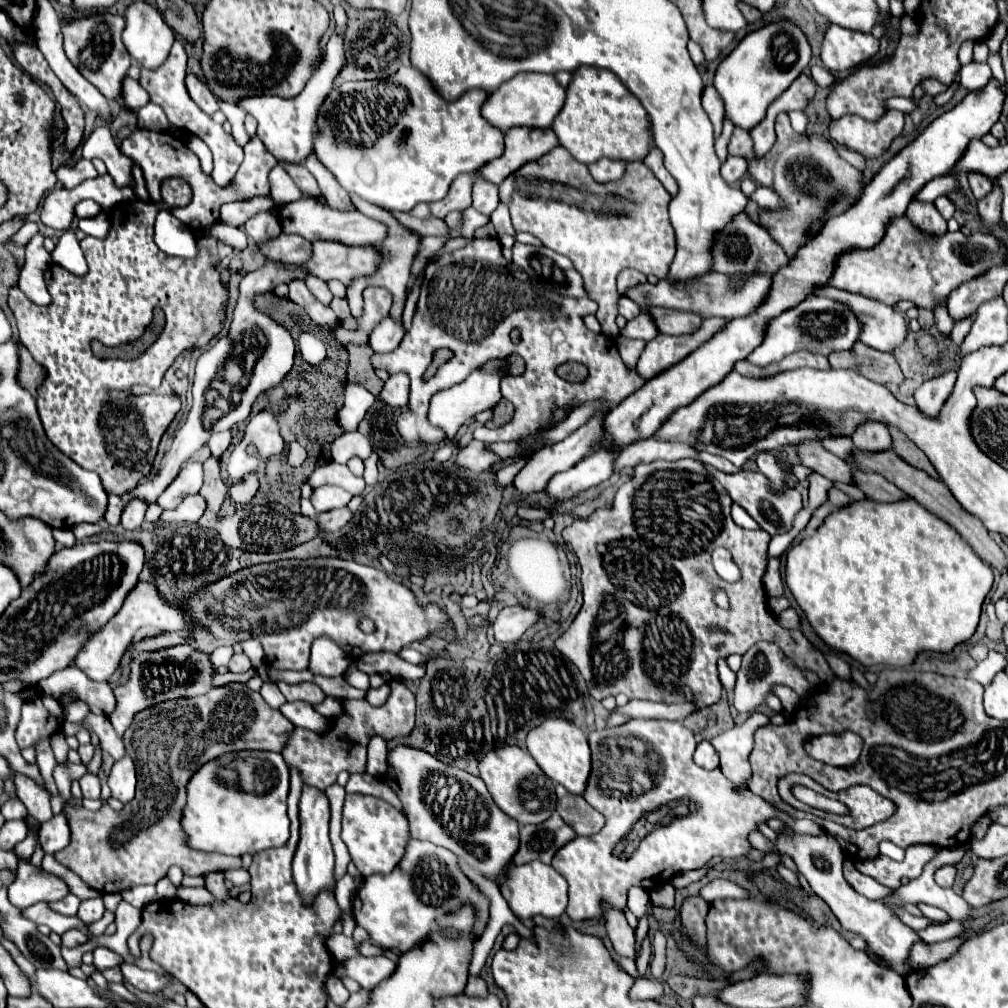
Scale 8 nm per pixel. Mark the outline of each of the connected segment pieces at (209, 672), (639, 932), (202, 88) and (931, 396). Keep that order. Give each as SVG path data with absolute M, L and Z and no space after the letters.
M190 638L186 644L154 650L154 652L134 652L130 660L130 678L124 684L114 686L116 696L116 708L108 716L112 722L116 734L122 738L126 728L132 724L134 716L148 706L156 706L166 700L178 700L178 698L190 698L190 696L202 696L212 690L212 678L216 670L212 666L210 654L198 650L194 646L194 640Z
M651 902L647 905L645 916L638 922L637 929L635 931L636 941L639 945L642 944L644 937L648 933L648 919L652 916Z
M188 74L186 76L186 88L188 88L188 94L190 98L194 100L194 104L206 112L206 114L214 114L218 110L218 100L214 98L214 94L208 90L208 86L204 82L200 82L194 74Z
M952 368L936 378L930 378L926 380L916 392L914 392L914 398L916 398L916 404L918 408L930 416L930 418L936 418L944 406L944 402L948 400L948 396L952 394L954 390L954 384L956 384L956 378L958 378L958 370Z

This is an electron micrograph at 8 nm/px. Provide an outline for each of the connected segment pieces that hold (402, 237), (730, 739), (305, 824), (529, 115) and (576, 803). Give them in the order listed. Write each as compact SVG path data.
M356 196L352 198L352 202L356 204L356 208L358 208L362 214L366 214L366 216L370 216L370 218L374 218L374 220L386 224L386 226L388 226L388 236L382 240L382 244L376 246L376 250L380 252L380 262L382 262L382 264L378 266L378 270L376 270L374 274L370 274L370 276L360 276L360 278L356 278L354 282L350 282L348 292L346 292L350 312L356 319L362 315L362 290L364 290L364 286L384 286L384 288L388 288L393 295L390 315L394 320L400 320L404 312L406 296L408 296L408 278L410 278L412 262L414 262L414 258L416 258L418 250L420 250L420 236L411 234L406 227L404 231L404 226L402 226L400 222L396 222L396 218L392 218L392 214L390 214L388 210L384 210L384 208L380 208L380 206L374 206L374 204L370 204L370 202L362 200L362 198L356 198Z
M756 710L752 712L746 722L742 726L736 726L728 732L722 732L720 736L712 738L712 746L720 752L720 768L726 774L726 778L730 778L734 784L748 788L748 774L752 774L750 770L750 762L748 756L752 752L752 734L756 728L764 726L770 718Z
M302 786L302 796L300 796L300 842L298 850L292 862L294 870L294 882L298 886L298 892L304 900L304 904L312 904L314 896L320 890L326 890L332 886L332 866L334 866L334 852L330 844L330 802L322 790L316 786Z
M516 74L512 80L504 82L504 86L500 86L486 98L480 112L482 118L488 118L488 122L502 132L508 132L514 126L550 128L554 116L562 110L564 100L566 92L552 74Z
M558 784L556 798L558 798L556 812L578 836L592 836L602 830L604 816L598 810L594 810L582 796L570 794L568 790L564 790L564 786Z

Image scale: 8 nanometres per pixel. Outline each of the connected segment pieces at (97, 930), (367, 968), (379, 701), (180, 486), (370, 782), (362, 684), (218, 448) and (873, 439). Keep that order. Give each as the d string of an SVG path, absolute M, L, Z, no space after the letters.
M106 912L98 922L94 922L94 924L90 924L88 926L88 932L92 934L92 936L96 936L96 938L100 938L102 934L104 934L104 930L106 930L106 926L110 924L114 920L114 914L112 912Z
M358 956L354 960L348 960L346 964L338 964L338 978L348 976L352 980L356 980L362 988L376 988L382 980L390 978L396 970L396 962L384 958L384 956L374 956L374 958L366 958L366 956Z
M382 684L380 688L370 688L370 690L366 692L366 700L368 700L372 706L382 706L382 704L386 702L388 694L390 694L388 684Z
M188 462L182 466L178 478L162 492L156 504L162 510L174 510L188 494L196 494L202 488L202 464Z
M352 774L348 784L344 786L348 794L370 794L370 796L376 796L376 798L382 798L386 802L390 802L392 806L396 806L400 810L400 802L396 798L396 794L392 794L390 786L382 780L382 778L376 778L376 776L368 776L368 774Z
M354 670L354 672L350 672L348 674L348 678L346 678L346 682L350 684L350 686L354 686L354 688L360 688L360 690L368 690L368 674L364 674L364 672L360 672L360 670Z
M216 432L216 434L212 434L210 440L208 440L212 456L214 458L222 458L222 454L226 452L226 448L230 446L230 440L232 440L230 432Z
M864 422L858 424L858 428L852 434L854 446L860 450L870 450L870 452L878 452L878 450L888 450L892 448L892 438L888 434L888 428L880 422Z

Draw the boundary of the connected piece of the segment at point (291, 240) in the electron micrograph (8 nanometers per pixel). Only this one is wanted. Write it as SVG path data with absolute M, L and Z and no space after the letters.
M280 234L272 242L260 244L260 252L272 260L282 260L282 262L290 262L290 264L304 264L306 260L312 258L312 244L300 236Z

